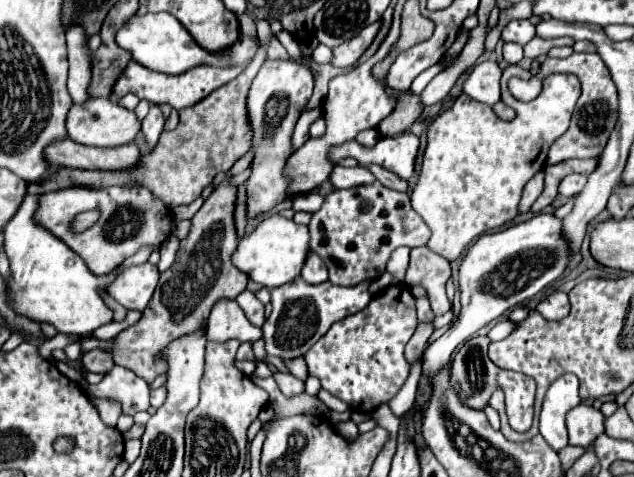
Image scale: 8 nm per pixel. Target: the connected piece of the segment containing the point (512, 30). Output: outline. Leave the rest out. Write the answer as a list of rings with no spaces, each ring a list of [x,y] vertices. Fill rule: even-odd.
[[[514,19],[502,29],[504,41],[514,41],[514,43],[526,45],[534,37],[536,37],[536,27],[528,19]]]

